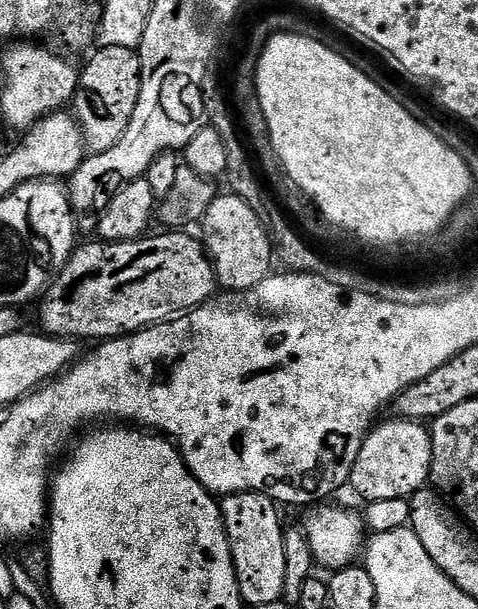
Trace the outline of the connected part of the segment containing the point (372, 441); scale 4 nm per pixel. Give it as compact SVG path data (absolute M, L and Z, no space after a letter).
M395 419L385 424L377 423L369 431L352 467L350 488L362 499L373 500L376 504L388 504L391 500L407 501L429 483L432 474L431 431L415 420Z

